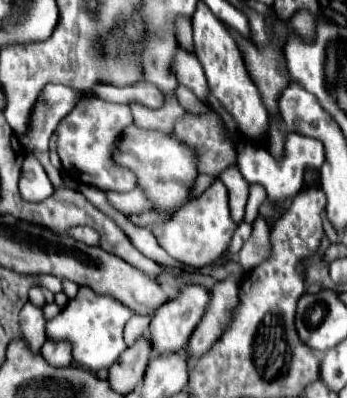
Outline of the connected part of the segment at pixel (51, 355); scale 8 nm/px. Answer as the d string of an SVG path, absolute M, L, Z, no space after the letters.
M47 339L45 345L41 347L41 355L45 355L45 359L49 363L53 363L53 367L67 367L73 359L71 357L71 343Z

